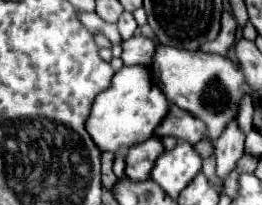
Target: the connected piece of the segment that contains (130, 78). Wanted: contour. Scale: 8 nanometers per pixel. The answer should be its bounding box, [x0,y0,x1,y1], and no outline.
[86,66,170,152]

